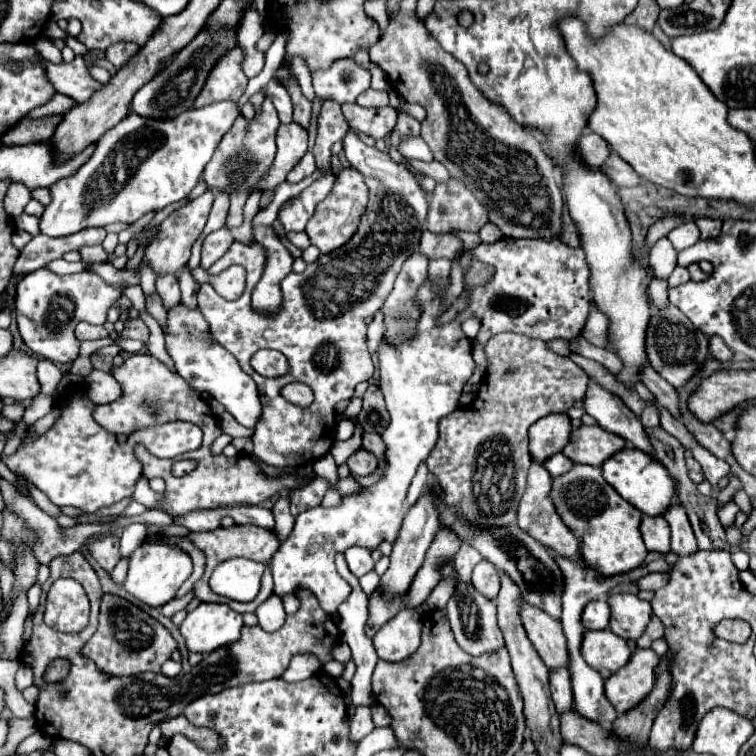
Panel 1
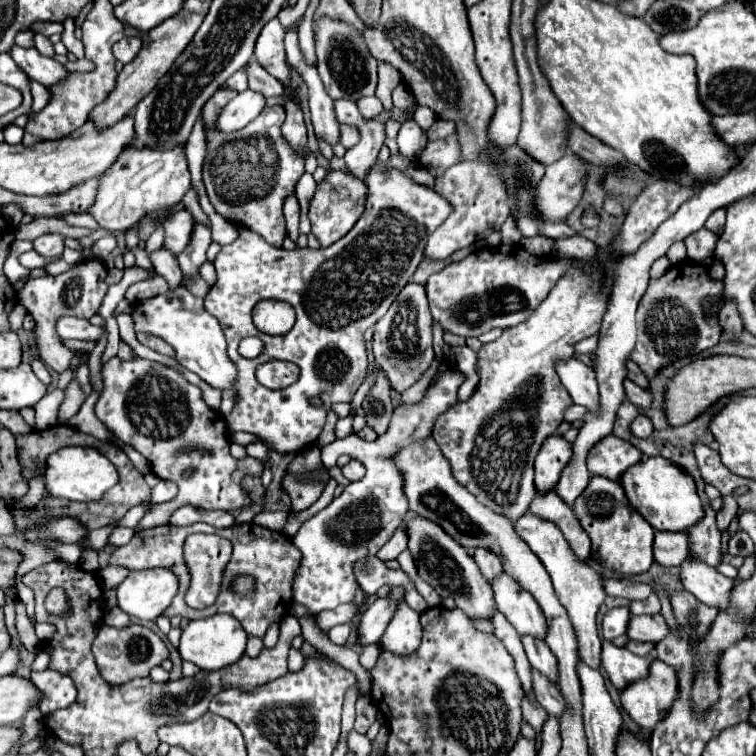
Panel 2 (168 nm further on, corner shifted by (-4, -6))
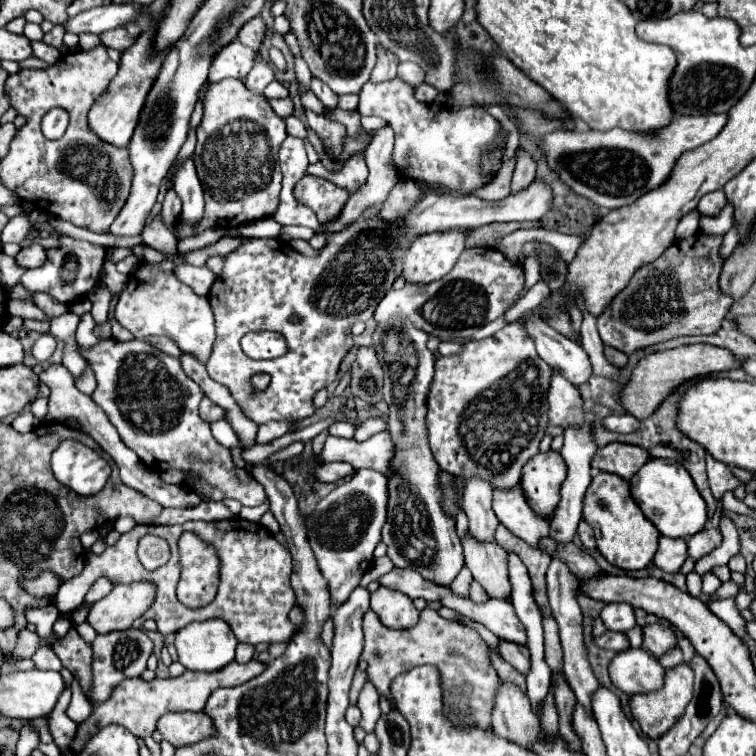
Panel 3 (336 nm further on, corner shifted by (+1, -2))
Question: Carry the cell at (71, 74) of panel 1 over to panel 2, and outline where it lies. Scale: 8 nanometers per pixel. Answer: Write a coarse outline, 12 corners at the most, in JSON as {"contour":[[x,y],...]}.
{"contour":[[15,44],[9,54],[29,78],[53,86],[69,74],[57,60]]}

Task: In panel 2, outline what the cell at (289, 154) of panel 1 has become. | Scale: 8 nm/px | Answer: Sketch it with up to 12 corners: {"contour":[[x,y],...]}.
{"contour":[[293,100],[285,102],[283,136],[305,156],[307,130],[303,112]]}

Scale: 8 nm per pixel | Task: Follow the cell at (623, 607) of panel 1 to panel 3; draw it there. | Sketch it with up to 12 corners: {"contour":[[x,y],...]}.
{"contour":[[664,624],[644,628],[644,646],[662,656],[674,644],[672,628]]}

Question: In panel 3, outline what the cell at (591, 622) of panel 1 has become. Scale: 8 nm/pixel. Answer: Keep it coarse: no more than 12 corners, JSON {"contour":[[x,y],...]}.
{"contour":[[606,604],[600,614],[604,626],[626,632],[636,626],[634,608]]}

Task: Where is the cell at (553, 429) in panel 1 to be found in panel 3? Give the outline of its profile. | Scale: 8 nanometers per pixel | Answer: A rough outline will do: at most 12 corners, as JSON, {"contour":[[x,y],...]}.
{"contour":[[560,452],[536,454],[520,488],[548,518],[560,500],[566,464]]}

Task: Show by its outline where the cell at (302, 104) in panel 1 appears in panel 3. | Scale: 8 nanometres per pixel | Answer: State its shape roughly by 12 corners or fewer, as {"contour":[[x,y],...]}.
{"contour":[[252,20],[240,30],[238,40],[260,52],[266,36],[264,20]]}

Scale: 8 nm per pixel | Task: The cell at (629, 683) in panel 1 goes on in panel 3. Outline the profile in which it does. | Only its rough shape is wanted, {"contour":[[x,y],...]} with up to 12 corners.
{"contour":[[692,668],[664,674],[656,692],[630,696],[642,732],[660,738],[692,698]]}

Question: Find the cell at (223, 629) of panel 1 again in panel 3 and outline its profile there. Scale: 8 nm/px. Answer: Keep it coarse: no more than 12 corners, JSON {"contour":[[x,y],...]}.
{"contour":[[220,618],[176,632],[188,670],[216,672],[234,660],[238,640]]}

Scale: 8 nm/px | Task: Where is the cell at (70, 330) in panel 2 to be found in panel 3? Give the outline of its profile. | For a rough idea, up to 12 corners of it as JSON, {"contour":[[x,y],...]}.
{"contour":[[36,294],[34,302],[48,318],[58,318],[68,312],[66,304],[60,304],[48,294]]}

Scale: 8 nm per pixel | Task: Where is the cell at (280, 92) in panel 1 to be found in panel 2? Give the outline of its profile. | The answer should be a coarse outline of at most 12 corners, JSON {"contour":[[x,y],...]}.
{"contour":[[257,60],[245,66],[247,82],[255,92],[281,96],[283,84]]}

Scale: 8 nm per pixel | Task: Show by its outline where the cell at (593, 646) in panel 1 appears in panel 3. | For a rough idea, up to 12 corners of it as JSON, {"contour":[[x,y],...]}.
{"contour":[[642,648],[610,660],[612,684],[626,694],[662,686],[664,668]]}

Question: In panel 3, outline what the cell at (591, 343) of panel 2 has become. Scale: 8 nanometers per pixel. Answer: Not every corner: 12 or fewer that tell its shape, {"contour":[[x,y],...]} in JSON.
{"contour":[[722,236],[674,242],[598,316],[632,354],[720,330]]}

